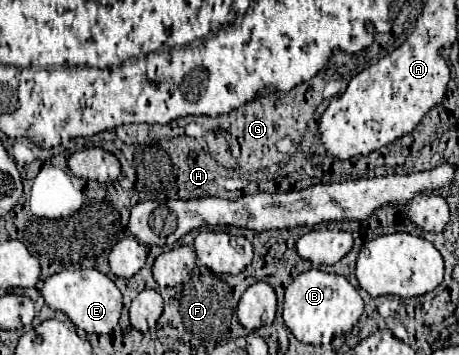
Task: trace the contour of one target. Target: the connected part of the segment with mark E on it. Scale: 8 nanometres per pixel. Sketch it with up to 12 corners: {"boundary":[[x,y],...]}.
{"boundary":[[97,269],[59,271],[43,299],[77,329],[107,335],[121,291]]}

